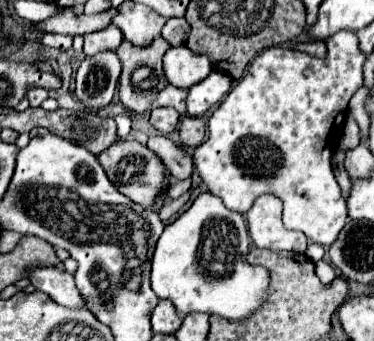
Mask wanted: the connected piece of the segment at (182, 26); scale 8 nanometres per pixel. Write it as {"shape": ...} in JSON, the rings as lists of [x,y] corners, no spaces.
{"shape":[[[170,18],[162,30],[162,38],[170,46],[184,46],[188,34],[190,34],[190,24],[186,22],[186,18]]]}

